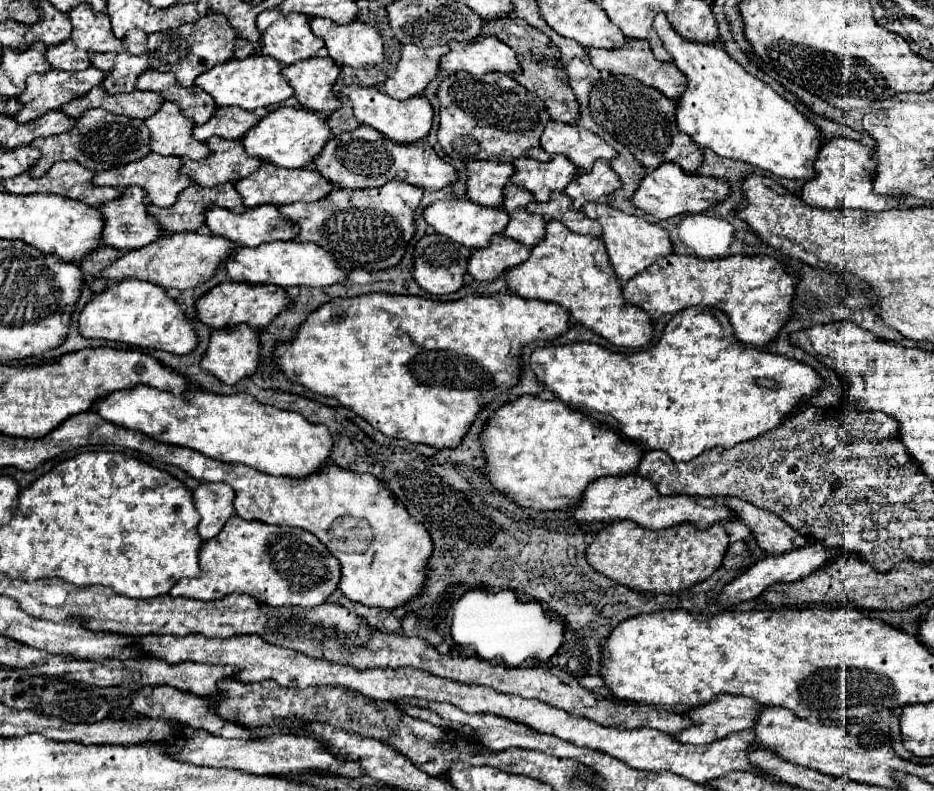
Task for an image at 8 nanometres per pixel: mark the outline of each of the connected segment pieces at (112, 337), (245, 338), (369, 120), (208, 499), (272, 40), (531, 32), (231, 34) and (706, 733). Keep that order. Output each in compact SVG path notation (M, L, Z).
M128 279L96 295L80 313L80 333L92 339L128 343L144 349L162 349L176 355L188 355L196 347L196 331L180 305L168 297L160 285Z
M238 325L238 329L232 331L228 329L214 331L210 337L208 351L200 365L204 371L210 371L212 375L216 375L220 381L228 385L238 383L242 377L252 377L260 365L260 331L248 325Z
M348 85L342 87L342 95L346 95L352 101L354 115L362 125L378 129L384 137L388 137L394 143L414 143L424 139L432 129L434 109L430 101L424 95L410 97L406 101L392 99L390 95L382 93L378 87L360 87L360 85Z
M200 483L194 489L194 503L200 513L198 533L204 541L214 539L224 523L236 515L234 489L226 483Z
M268 9L268 11L262 11L258 15L256 23L258 23L258 29L262 33L262 47L258 47L256 53L258 55L270 55L270 57L278 59L284 65L292 65L292 63L316 57L318 51L324 47L322 39L312 33L308 15L302 15L302 13L300 15L298 13L284 15L278 9Z
M504 17L504 19L484 23L482 35L494 35L502 43L510 45L516 51L516 59L522 65L522 73L514 75L514 79L520 85L524 85L528 91L536 93L546 103L548 113L554 121L560 121L560 123L566 123L566 125L576 125L578 115L580 115L580 105L578 105L578 101L576 101L576 97L570 89L566 69L562 65L562 53L544 33L530 27L524 19Z
M210 13L194 25L188 23L188 25L182 25L178 29L148 35L146 45L148 45L148 55L150 55L152 69L172 71L172 73L176 73L178 83L182 87L192 87L198 75L202 75L204 71L212 69L218 63L224 63L224 61L232 59L236 37L238 37L236 29L230 25L226 15Z
M718 695L718 699L714 699L710 705L702 705L688 713L692 721L700 721L700 727L694 725L692 729L678 733L676 737L684 743L694 745L714 743L730 733L754 729L760 711L762 703L750 697Z

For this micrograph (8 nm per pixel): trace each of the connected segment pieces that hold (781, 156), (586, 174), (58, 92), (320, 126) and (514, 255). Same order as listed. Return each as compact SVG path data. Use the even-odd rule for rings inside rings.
M662 13L654 19L654 29L662 39L662 47L688 77L688 87L676 107L680 131L688 133L702 149L712 149L720 157L754 165L776 177L808 181L816 175L814 161L824 135L794 107L794 103L750 75L722 47L682 39Z
M596 161L592 171L580 171L578 177L568 185L566 193L574 199L574 209L580 211L582 205L590 201L604 201L602 197L614 195L616 189L622 187L618 173L610 167L608 161Z
M88 67L88 69L84 69L84 71L74 71L74 73L66 73L66 71L56 71L56 69L52 69L52 71L46 73L46 75L34 75L34 77L28 79L26 91L18 97L18 99L24 103L24 109L22 109L14 119L20 121L20 123L34 121L34 119L42 117L44 113L54 111L54 109L60 109L62 105L70 103L72 99L86 95L92 87L98 87L104 79L106 79L106 73L100 71L100 69L96 69L96 67Z
M278 107L272 113L268 113L264 119L258 121L242 139L242 145L248 153L270 161L278 167L286 169L302 169L318 157L318 153L324 149L326 141L334 137L326 119L318 117L316 113L308 109L294 109L294 107Z
M498 235L486 249L476 249L468 261L468 273L478 281L502 277L508 269L522 265L530 257L530 247Z

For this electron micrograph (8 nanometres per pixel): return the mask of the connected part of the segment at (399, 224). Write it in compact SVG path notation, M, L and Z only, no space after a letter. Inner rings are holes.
M390 181L378 189L338 189L314 203L280 205L280 213L300 225L296 241L312 241L330 251L348 271L380 271L396 267L416 233L416 209L424 189L402 181Z

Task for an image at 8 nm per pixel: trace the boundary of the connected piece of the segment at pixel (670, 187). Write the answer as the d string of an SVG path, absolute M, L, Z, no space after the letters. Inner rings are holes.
M662 163L658 169L648 171L648 175L642 179L638 191L632 197L632 203L640 207L642 211L654 215L656 219L670 219L676 215L686 213L704 213L716 203L728 199L730 185L726 179L716 177L700 177L700 175L688 175L674 163Z

